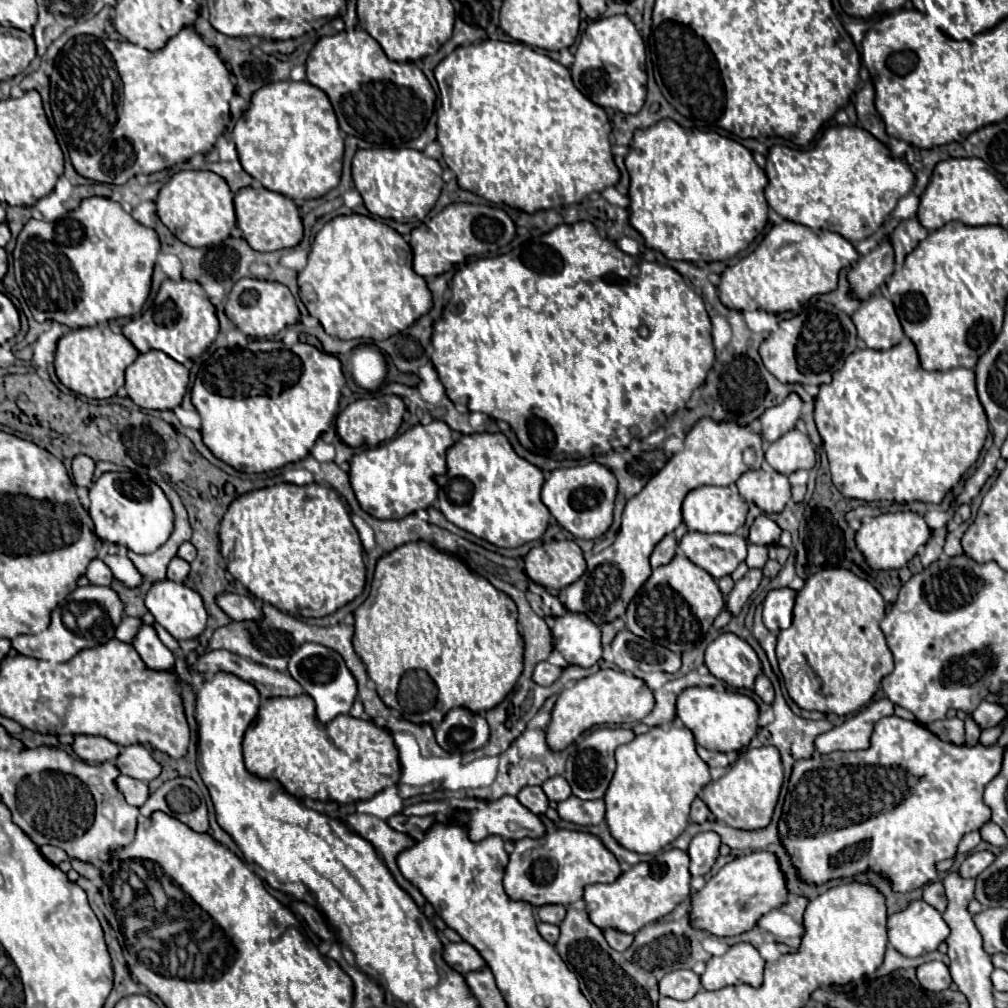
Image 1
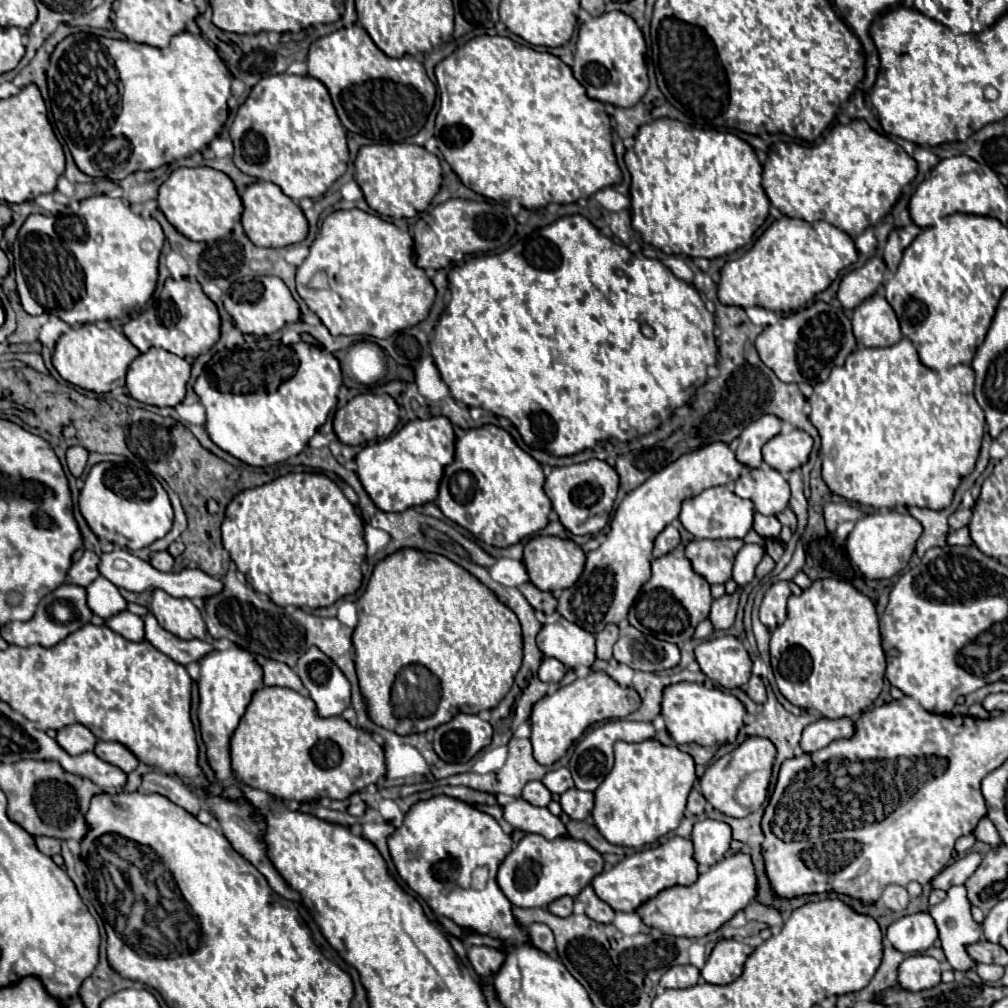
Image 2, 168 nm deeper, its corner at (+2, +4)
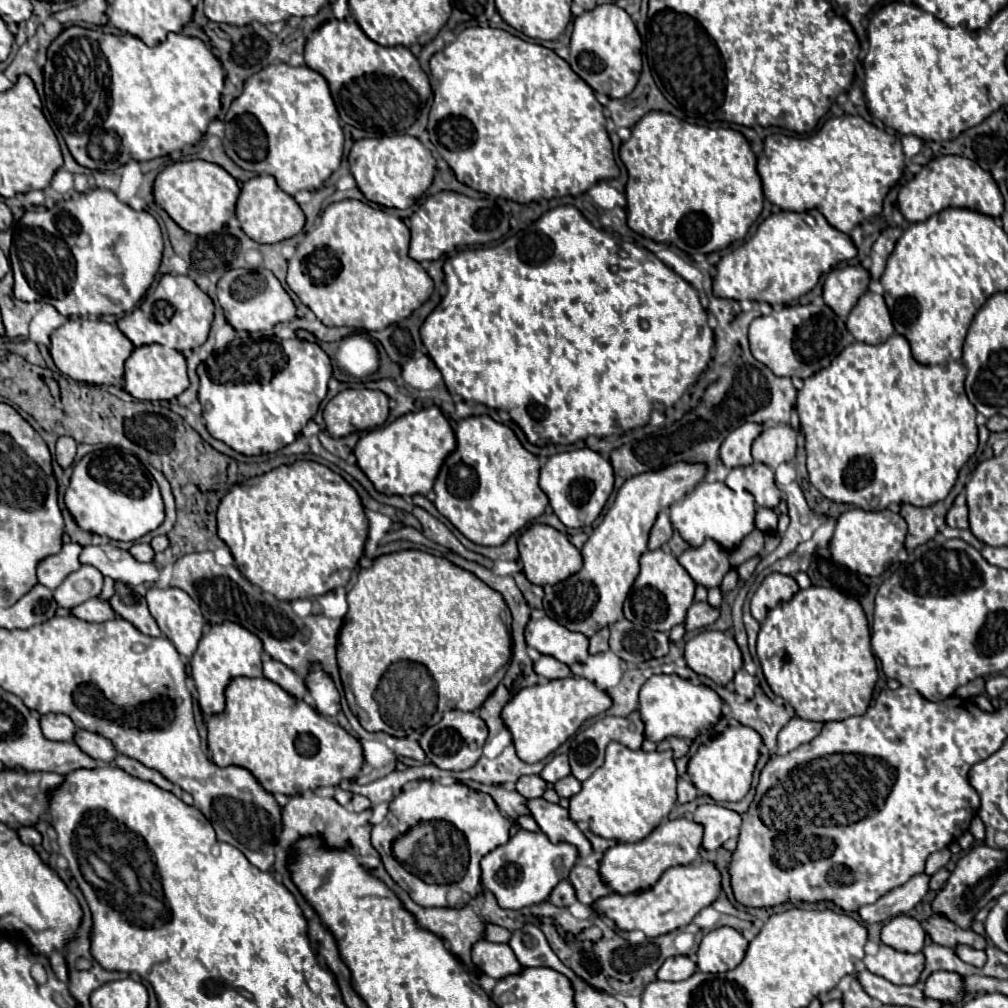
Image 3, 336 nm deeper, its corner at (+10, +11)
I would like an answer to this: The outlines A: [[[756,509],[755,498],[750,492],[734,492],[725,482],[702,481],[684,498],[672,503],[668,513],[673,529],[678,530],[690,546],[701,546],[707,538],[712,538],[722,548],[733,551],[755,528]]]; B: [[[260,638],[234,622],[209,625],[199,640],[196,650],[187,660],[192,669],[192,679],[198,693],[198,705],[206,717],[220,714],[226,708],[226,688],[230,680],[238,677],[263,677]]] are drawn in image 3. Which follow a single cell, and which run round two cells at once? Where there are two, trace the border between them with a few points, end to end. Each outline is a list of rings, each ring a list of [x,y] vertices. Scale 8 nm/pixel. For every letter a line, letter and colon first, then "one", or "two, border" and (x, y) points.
A: one
B: one

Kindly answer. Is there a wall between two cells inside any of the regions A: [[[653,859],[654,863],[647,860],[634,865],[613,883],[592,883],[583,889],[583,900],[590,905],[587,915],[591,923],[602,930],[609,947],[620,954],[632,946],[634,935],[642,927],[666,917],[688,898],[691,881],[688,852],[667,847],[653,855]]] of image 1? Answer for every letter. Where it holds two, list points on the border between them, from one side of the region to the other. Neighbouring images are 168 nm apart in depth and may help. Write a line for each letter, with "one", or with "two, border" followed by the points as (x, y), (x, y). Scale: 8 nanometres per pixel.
A: two, border (603, 932), (607, 928), (614, 928), (621, 932), (630, 933), (633, 936)

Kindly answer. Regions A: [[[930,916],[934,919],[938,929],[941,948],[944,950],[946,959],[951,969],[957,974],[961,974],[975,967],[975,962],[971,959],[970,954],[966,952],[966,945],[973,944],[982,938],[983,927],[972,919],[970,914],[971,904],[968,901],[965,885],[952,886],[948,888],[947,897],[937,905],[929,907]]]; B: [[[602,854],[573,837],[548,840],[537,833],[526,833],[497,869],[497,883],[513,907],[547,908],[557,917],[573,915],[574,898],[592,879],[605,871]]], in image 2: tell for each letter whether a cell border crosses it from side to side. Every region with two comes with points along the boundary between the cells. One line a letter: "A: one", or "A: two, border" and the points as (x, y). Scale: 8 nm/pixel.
A: one
B: two, border (573, 898), (569, 895), (560, 896), (547, 908)

